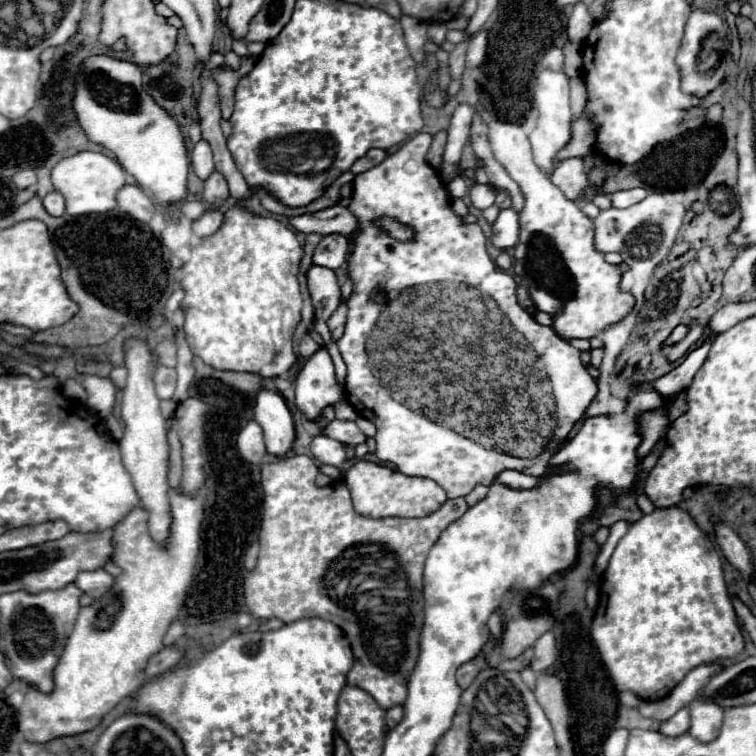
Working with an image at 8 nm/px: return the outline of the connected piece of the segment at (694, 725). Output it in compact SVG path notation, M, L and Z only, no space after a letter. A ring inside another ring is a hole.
M694 699L688 705L688 709L692 719L690 733L704 743L716 739L724 719L724 707L716 707L716 703L708 703L708 699Z

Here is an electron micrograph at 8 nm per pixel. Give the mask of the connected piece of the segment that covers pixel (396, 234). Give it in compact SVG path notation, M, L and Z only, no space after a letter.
M380 217L380 229L384 231L384 233L388 233L390 237L394 237L394 239L398 239L398 241L408 241L408 239L412 239L412 229L408 229L406 225L402 225L400 221L396 221L396 219L392 219L392 217Z

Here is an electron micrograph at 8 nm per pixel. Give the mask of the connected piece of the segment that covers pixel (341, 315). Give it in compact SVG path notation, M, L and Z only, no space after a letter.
M342 301L338 305L338 309L330 315L330 319L326 321L328 323L328 329L330 329L330 335L334 341L338 341L344 333L344 323L346 323L346 301Z

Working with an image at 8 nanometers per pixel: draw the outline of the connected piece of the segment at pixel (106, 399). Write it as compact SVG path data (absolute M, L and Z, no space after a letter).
M84 375L82 387L88 393L88 407L98 417L108 417L112 413L114 397L116 397L116 387L112 385L112 381L102 379L102 377L94 377L94 375Z

